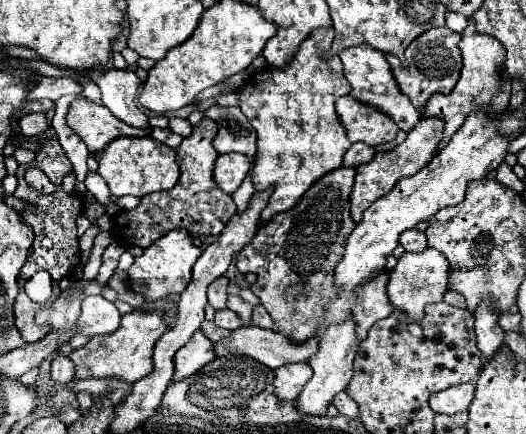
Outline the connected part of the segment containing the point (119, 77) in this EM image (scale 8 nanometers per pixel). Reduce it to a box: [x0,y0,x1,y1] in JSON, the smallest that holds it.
[88,69,150,129]

